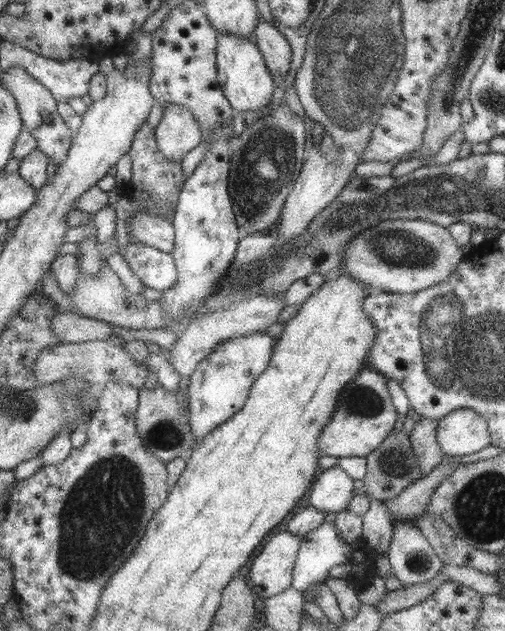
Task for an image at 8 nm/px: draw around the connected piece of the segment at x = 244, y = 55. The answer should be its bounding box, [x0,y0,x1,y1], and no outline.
[215,33,275,111]

